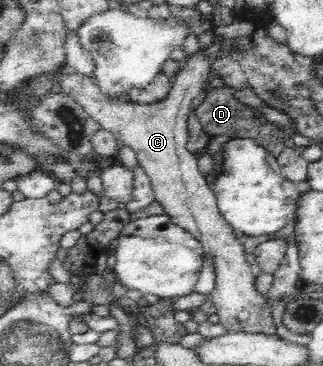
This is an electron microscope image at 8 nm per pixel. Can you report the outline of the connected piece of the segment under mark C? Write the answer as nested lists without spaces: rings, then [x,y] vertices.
[[[201,47],[186,59],[184,64],[181,64],[180,71],[173,79],[172,89],[170,89],[168,97],[160,101],[160,103],[150,105],[108,99],[95,87],[90,77],[78,73],[60,77],[58,85],[60,92],[72,96],[78,104],[82,104],[84,110],[105,130],[111,131],[119,139],[120,143],[128,145],[136,153],[138,166],[142,167],[147,173],[147,177],[150,178],[155,193],[155,201],[158,201],[164,207],[164,214],[168,216],[168,219],[174,225],[180,226],[201,243],[204,257],[212,261],[214,273],[216,273],[216,286],[210,295],[210,299],[217,308],[220,324],[228,332],[275,335],[278,325],[276,325],[276,321],[272,316],[268,298],[257,289],[257,276],[252,271],[252,265],[246,259],[246,247],[240,240],[240,234],[221,215],[218,209],[218,200],[216,200],[216,192],[212,190],[210,183],[206,181],[206,175],[198,170],[197,157],[194,157],[194,154],[186,148],[189,140],[188,113],[190,113],[190,107],[192,107],[192,101],[202,93],[202,84],[212,75],[211,61],[208,49]]]

